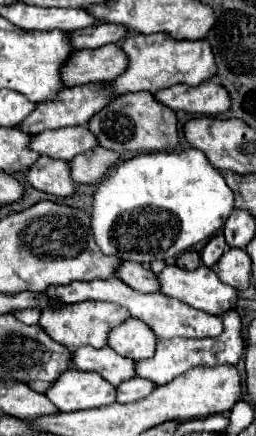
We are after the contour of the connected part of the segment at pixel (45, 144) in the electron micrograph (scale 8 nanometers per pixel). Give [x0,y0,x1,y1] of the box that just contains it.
[30,126,98,160]

